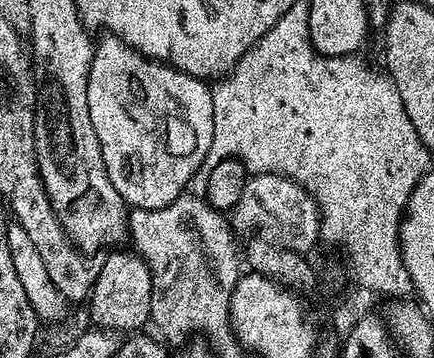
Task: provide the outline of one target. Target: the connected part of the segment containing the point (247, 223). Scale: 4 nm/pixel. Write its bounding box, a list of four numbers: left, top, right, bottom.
[231,173,321,255]

